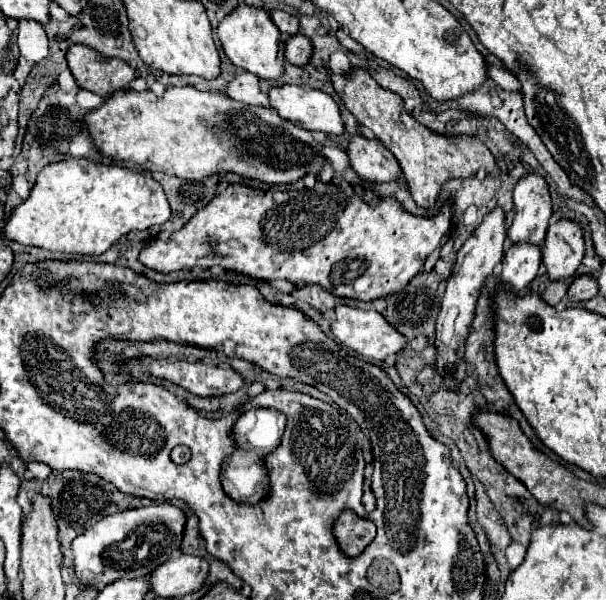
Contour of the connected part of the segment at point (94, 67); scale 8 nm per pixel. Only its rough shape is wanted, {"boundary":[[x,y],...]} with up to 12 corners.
{"boundary":[[84,44],[66,58],[76,84],[100,96],[126,90],[136,70]]}

